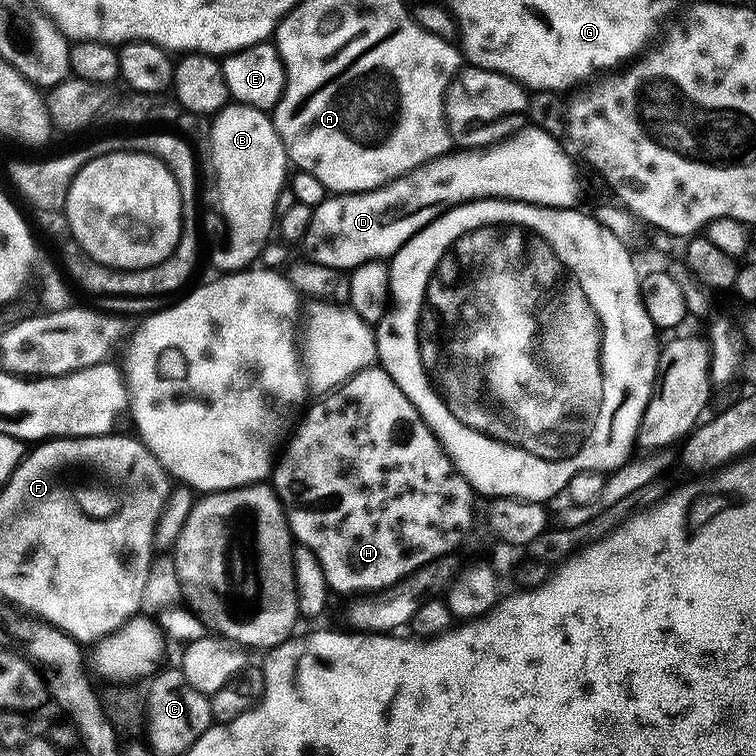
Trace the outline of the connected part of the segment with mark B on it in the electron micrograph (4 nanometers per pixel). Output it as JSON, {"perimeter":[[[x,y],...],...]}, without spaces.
{"perimeter":[[[229,102],[211,117],[212,133],[208,144],[212,147],[212,168],[216,171],[216,192],[220,195],[220,212],[224,215],[224,224],[228,227],[228,248],[216,252],[212,260],[221,269],[221,273],[239,272],[255,265],[274,232],[275,199],[286,188],[286,177],[290,172],[288,153],[280,141],[280,135],[272,117],[265,109]]]}

